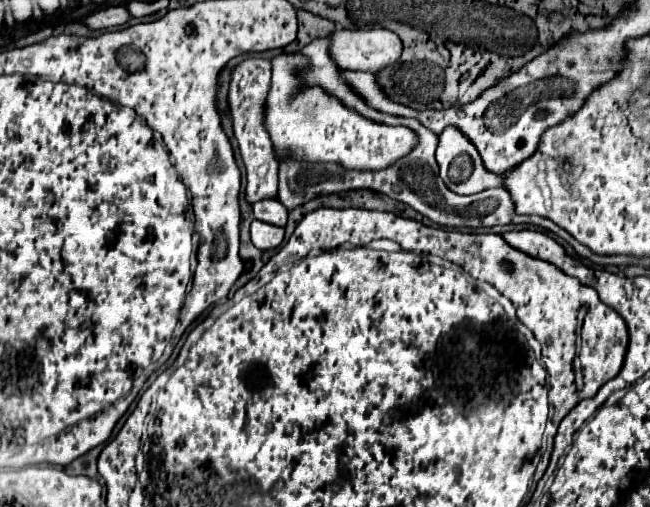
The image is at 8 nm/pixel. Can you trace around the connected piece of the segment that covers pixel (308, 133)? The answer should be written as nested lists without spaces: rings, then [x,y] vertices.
[[[301,52],[279,54],[271,58],[273,76],[271,76],[269,94],[263,108],[265,112],[263,122],[273,142],[275,158],[279,162],[283,160],[335,162],[347,170],[361,170],[361,172],[385,170],[387,166],[393,166],[399,158],[405,158],[419,144],[419,136],[411,128],[389,126],[389,124],[367,120],[355,108],[347,108],[337,96],[326,94],[323,88],[303,86],[301,74],[309,66],[309,62],[307,64],[305,62],[307,62],[307,56]]]

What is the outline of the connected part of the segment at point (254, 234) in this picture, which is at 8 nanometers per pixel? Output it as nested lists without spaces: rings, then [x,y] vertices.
[[[251,222],[251,242],[259,250],[271,250],[277,248],[283,242],[283,228],[281,226],[271,226],[265,222]]]

